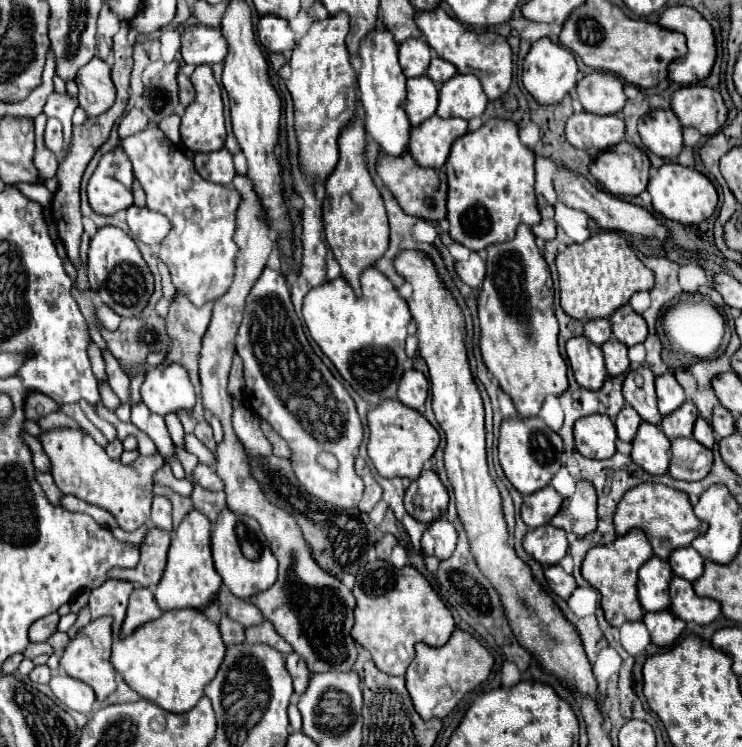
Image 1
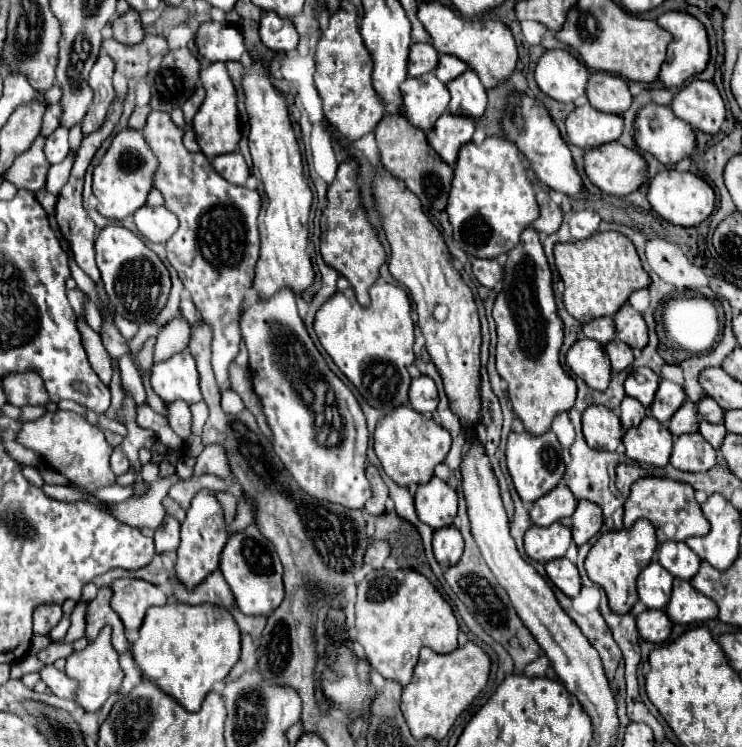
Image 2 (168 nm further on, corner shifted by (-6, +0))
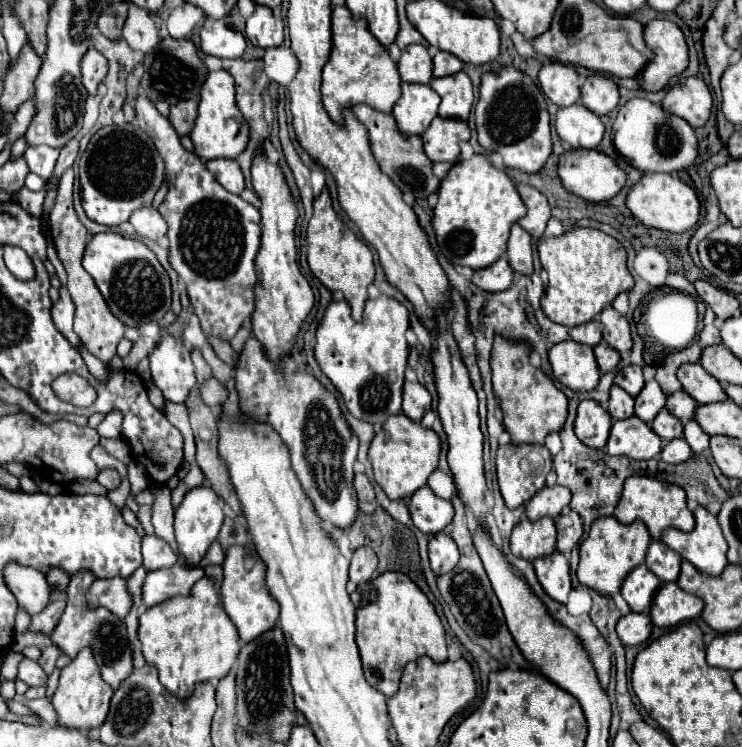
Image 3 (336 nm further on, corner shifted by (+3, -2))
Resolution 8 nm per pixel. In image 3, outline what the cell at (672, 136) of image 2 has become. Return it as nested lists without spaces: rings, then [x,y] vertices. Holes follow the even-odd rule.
[[[633,98],[623,104],[617,112],[613,124],[613,144],[629,158],[629,162],[645,172],[671,172],[685,170],[697,158],[697,138],[689,124],[683,118],[665,112],[659,104],[653,104],[645,98]]]

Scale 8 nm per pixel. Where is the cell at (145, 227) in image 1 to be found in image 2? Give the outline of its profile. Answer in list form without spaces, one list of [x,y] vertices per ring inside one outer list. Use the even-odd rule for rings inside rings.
[[[142,206],[134,214],[134,222],[140,234],[146,236],[150,242],[166,242],[178,230],[178,218],[164,206]]]

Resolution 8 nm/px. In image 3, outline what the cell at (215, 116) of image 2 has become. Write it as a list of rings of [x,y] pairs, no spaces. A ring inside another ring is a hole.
[[[225,70],[209,72],[205,84],[201,86],[201,100],[199,100],[199,112],[195,126],[191,130],[191,140],[195,144],[195,154],[199,158],[211,160],[211,158],[237,158],[239,152],[243,152],[249,128],[235,104],[235,88],[233,88],[233,76]]]

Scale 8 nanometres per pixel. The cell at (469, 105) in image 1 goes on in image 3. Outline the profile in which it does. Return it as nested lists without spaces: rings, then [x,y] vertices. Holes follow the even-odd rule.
[[[465,72],[433,78],[431,88],[441,96],[439,114],[443,118],[467,120],[473,106],[473,86]]]

